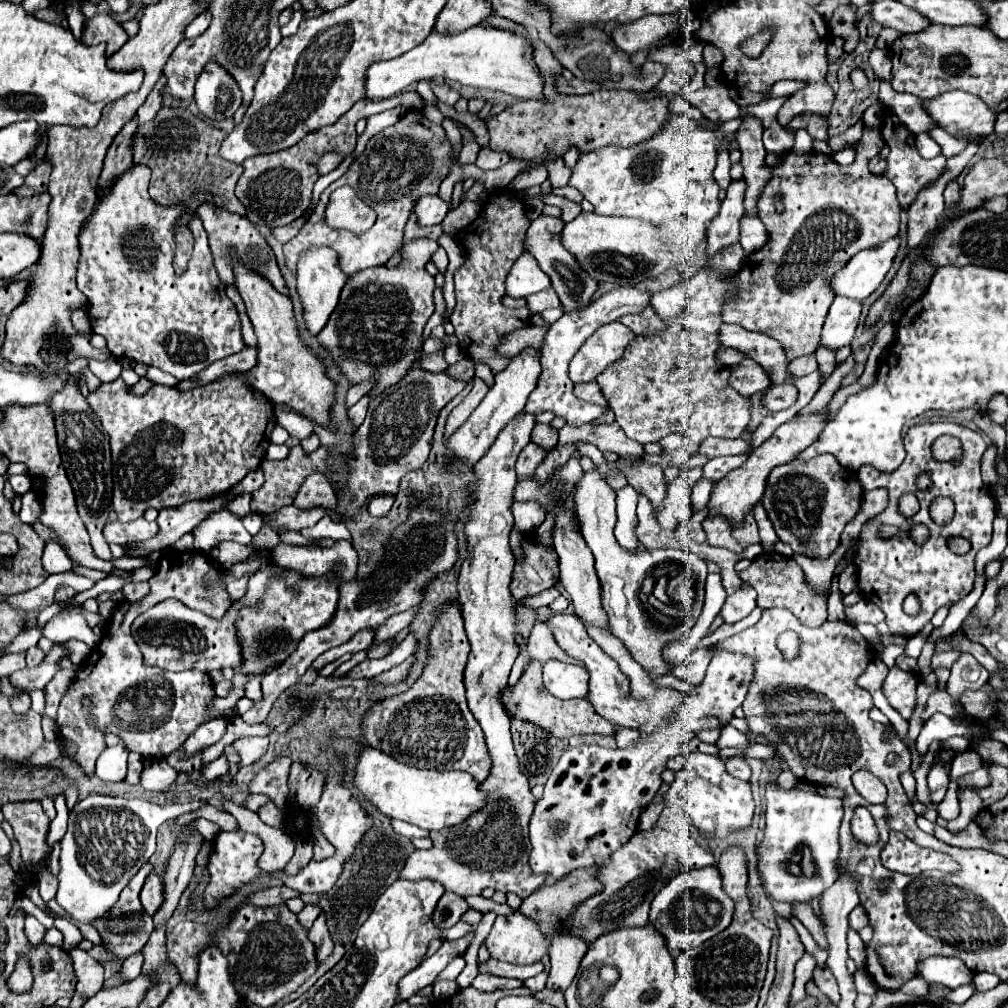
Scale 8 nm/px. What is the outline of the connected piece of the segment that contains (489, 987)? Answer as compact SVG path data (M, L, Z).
M478 975L472 981L472 987L480 989L480 991L496 991L496 989L516 989L520 987L522 981L518 979L504 979L504 977L494 977L494 975Z

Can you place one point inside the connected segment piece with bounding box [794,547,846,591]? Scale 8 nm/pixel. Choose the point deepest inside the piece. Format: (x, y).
(819, 574)

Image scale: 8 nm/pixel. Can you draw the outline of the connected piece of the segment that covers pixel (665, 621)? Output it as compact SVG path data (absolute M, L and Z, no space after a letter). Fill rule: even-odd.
M598 471L594 473L584 473L582 481L576 485L576 513L582 523L582 533L584 541L588 543L590 551L594 553L596 559L596 573L602 583L602 605L608 613L610 619L610 633L616 635L618 639L624 641L626 649L634 655L634 659L650 673L652 679L658 675L666 675L670 669L662 661L662 645L666 641L678 639L684 635L698 619L702 605L704 605L704 581L706 581L706 561L702 561L696 553L682 551L682 549L658 549L658 551L648 551L648 553L628 553L624 551L616 539L614 539L614 525L616 525L616 493L614 489L600 477ZM660 577L666 577L666 593L670 597L670 603L662 603L652 595L652 589Z

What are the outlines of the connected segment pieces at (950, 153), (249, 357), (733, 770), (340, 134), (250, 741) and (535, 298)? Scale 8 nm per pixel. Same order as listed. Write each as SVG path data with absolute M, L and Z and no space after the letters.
M940 127L930 129L928 135L942 147L942 155L946 159L956 157L956 153L962 153L962 149L970 145L970 139L954 139L949 133L944 133L944 130L940 129Z
M246 347L244 351L230 355L228 359L218 359L216 363L208 365L202 373L196 373L194 377L180 381L176 385L176 389L178 391L190 391L192 387L206 385L206 383L214 381L216 377L220 377L224 373L230 373L230 371L250 371L254 365L256 365L256 349Z
M732 757L726 761L726 771L736 777L736 779L744 779L748 781L750 779L750 765L746 763L746 759L742 757Z
M404 91L400 95L394 95L390 99L384 101L358 101L350 111L346 111L334 125L328 127L320 127L316 131L310 131L304 139L300 139L294 147L284 149L284 151L276 151L276 153L268 153L268 155L256 155L250 157L242 163L244 173L240 175L238 183L236 183L236 197L244 203L246 207L246 217L256 223L256 225L264 225L264 227L280 227L280 225L288 225L292 221L296 221L298 217L302 217L302 213L308 209L310 205L310 197L312 197L312 187L318 181L318 169L316 163L318 159L322 159L322 155L326 153L338 153L342 155L342 159L346 159L348 155L352 155L354 147L356 147L356 139L352 137L354 125L358 119L370 117L374 113L392 109L392 107L404 107L406 111L412 109L422 109L424 101L418 95L418 91Z
M242 737L242 739L236 739L232 747L240 757L240 767L252 765L266 753L268 737Z
M546 289L546 291L540 291L540 293L534 293L526 299L526 305L530 309L530 313L542 313L546 309L552 309L552 307L560 307L560 299L556 295L556 291Z

